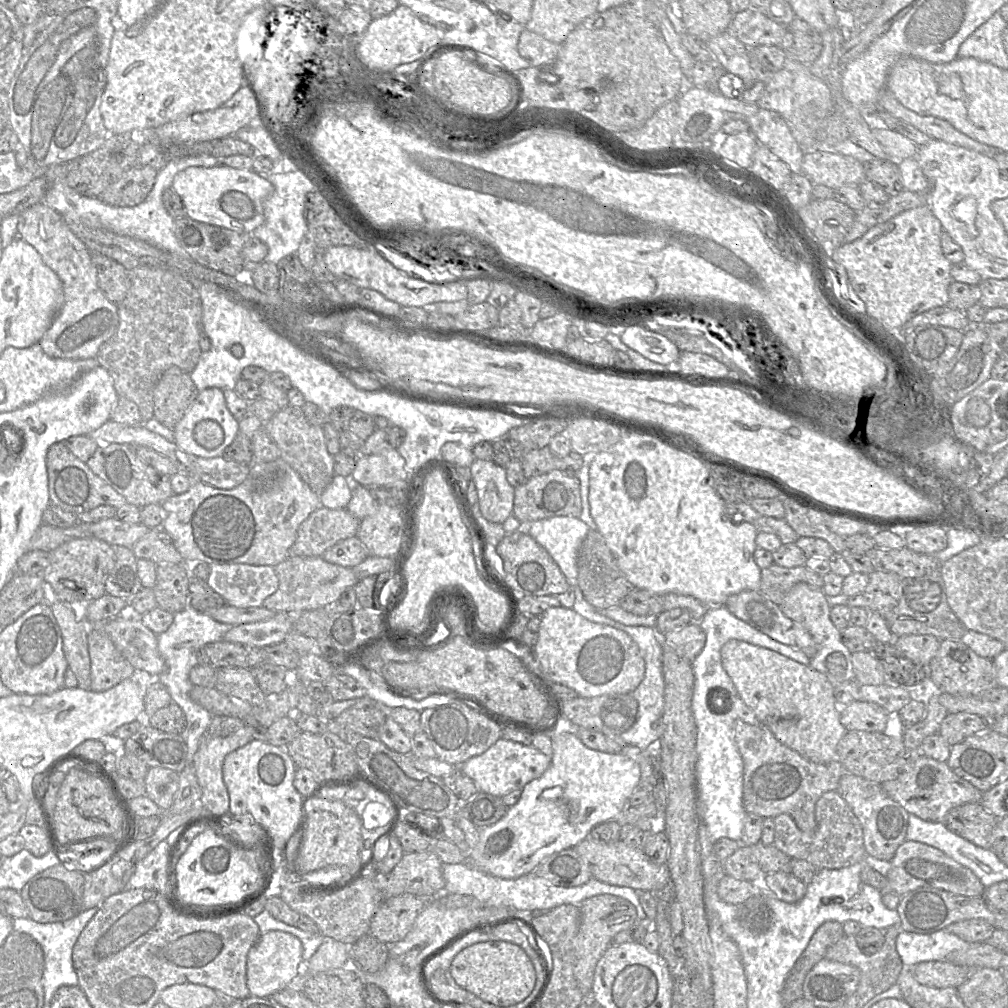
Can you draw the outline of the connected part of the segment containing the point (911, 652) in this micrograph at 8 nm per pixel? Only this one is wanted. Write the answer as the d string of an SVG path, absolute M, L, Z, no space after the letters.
M909 634L895 637L896 648L917 665L927 666L940 646L940 640L930 634Z

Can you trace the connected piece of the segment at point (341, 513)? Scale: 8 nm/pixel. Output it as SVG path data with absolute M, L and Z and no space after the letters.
M319 506L299 526L288 557L322 556L336 543L356 536L360 520L346 508L330 509Z

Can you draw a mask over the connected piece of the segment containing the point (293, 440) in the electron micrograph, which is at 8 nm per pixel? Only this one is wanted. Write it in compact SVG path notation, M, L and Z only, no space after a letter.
M286 406L280 409L264 427L286 461L301 479L316 493L321 493L334 477L333 456L329 453L323 427L310 424L301 408Z

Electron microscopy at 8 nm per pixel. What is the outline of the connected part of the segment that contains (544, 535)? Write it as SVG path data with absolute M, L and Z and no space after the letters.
M554 516L521 523L517 531L527 532L551 555L566 577L569 588L577 585L578 550L589 532L588 525L572 516Z

